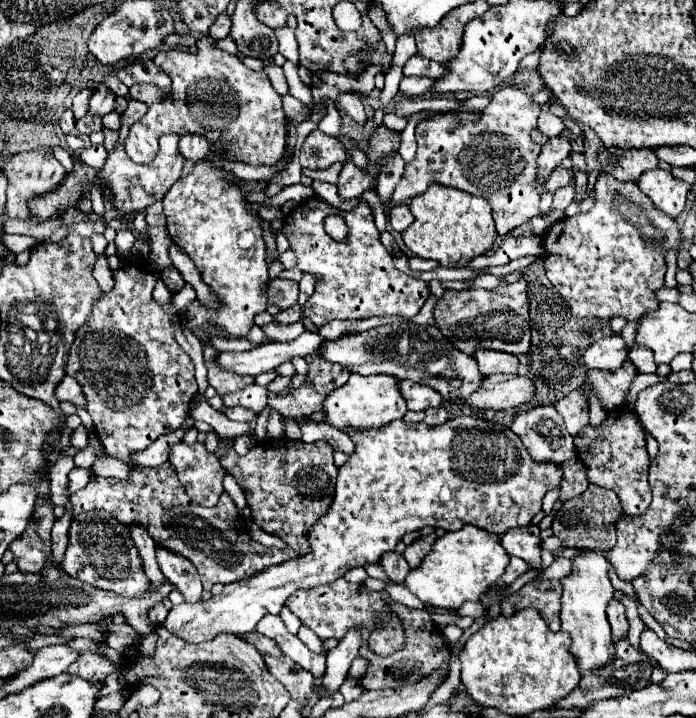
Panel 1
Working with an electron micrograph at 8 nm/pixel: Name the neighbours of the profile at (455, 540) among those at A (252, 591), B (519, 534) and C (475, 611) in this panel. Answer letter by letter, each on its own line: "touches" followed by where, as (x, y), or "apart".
A: touches (475, 526)
B: touches (503, 546)
C: touches (466, 601)

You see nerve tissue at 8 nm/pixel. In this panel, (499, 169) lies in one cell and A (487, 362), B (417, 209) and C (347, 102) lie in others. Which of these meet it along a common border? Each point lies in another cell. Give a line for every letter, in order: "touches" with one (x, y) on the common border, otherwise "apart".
A: apart
B: touches (467, 193)
C: apart

